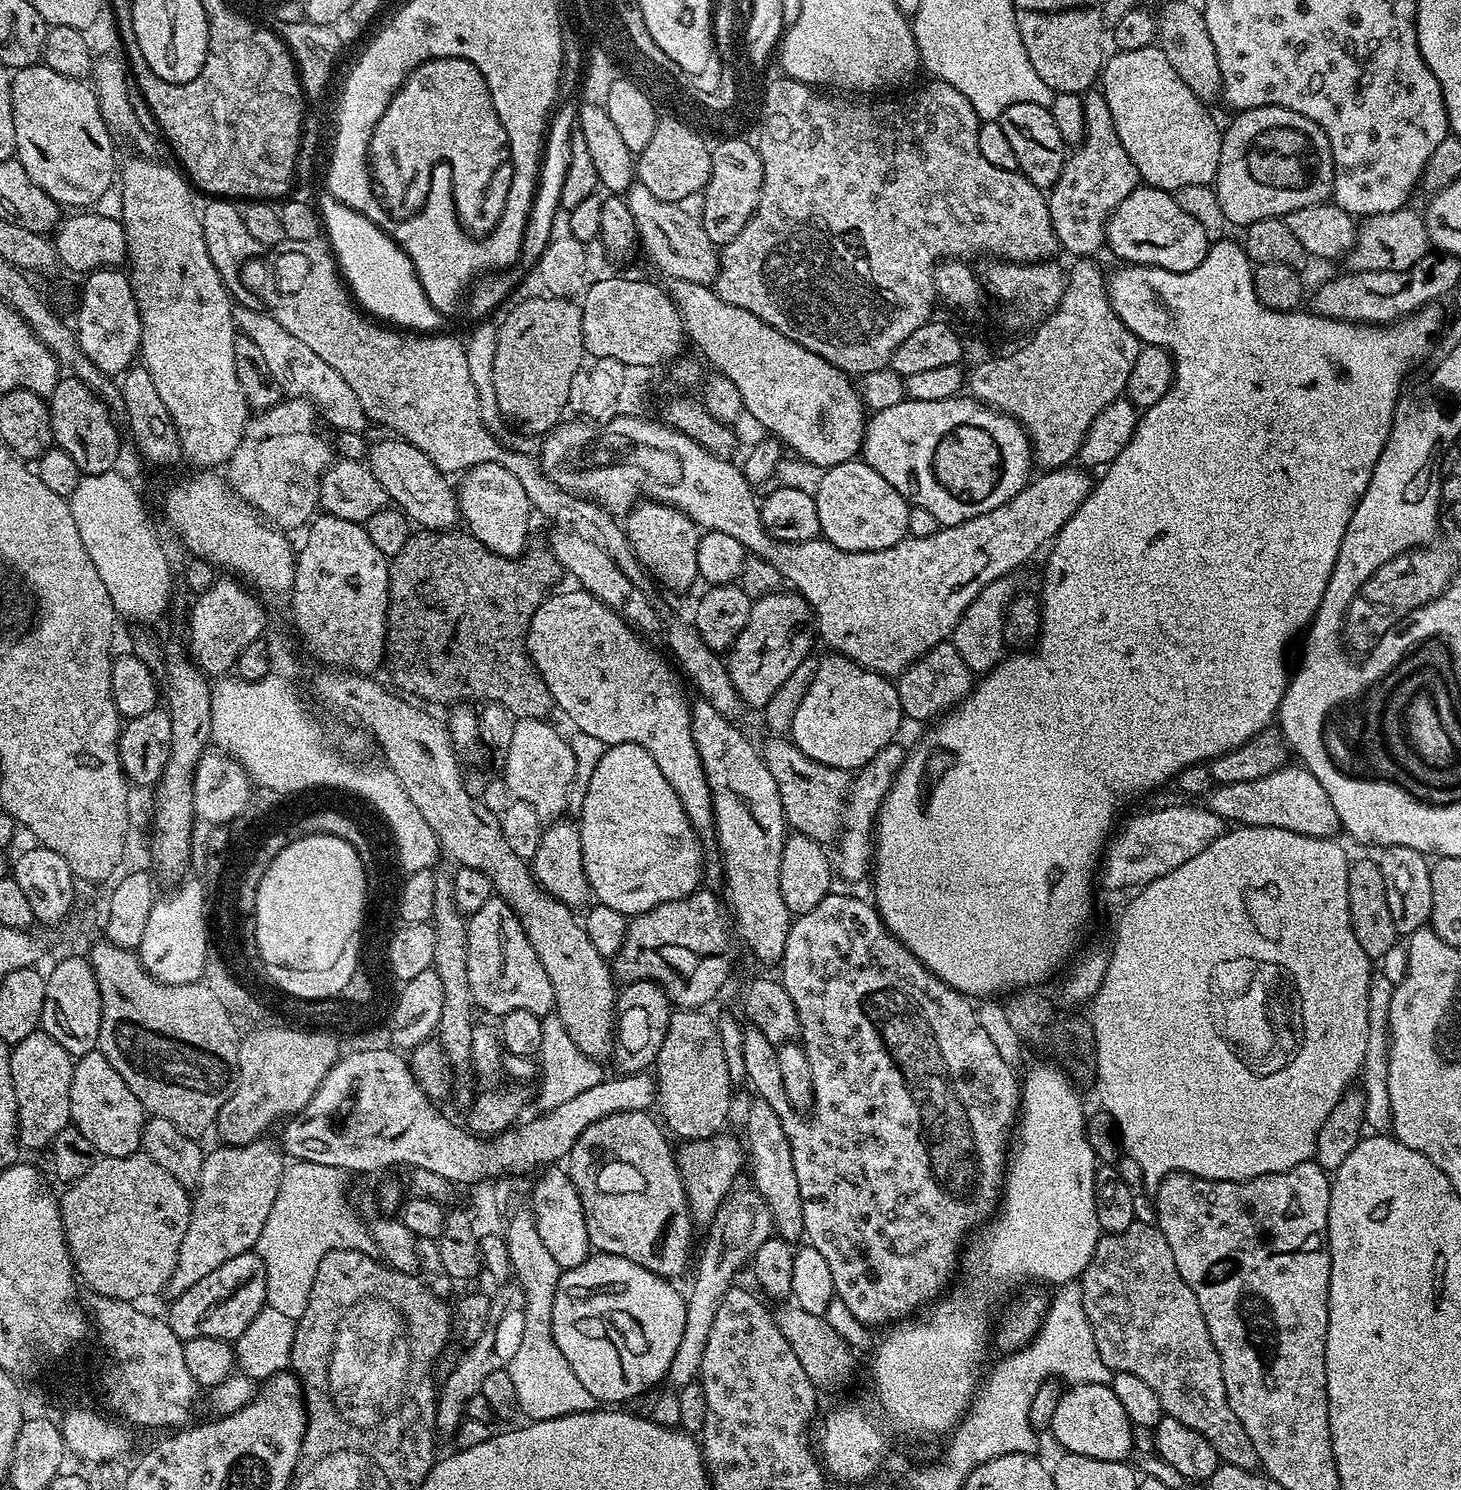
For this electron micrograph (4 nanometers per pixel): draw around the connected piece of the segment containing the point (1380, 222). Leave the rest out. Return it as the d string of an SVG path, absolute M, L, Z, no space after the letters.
M1405 206L1390 214L1365 216L1356 230L1356 243L1346 257L1347 266L1353 272L1374 270L1406 270L1424 256L1429 255L1430 243L1425 217L1418 211L1411 212Z

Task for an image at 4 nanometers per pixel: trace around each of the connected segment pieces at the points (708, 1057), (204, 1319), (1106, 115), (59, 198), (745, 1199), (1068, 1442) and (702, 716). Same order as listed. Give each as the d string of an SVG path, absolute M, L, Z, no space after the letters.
M679 1009L673 1011L670 1025L667 1026L666 1038L662 1049L656 1056L654 1072L657 1077L656 1108L661 1112L663 1125L678 1136L679 1139L709 1140L719 1135L725 1128L726 1120L732 1106L732 1088L734 1081L730 1078L726 1065L726 1056L722 1049L720 1031L716 1020L701 1009Z
M251 1251L246 1254L238 1254L238 1258L230 1258L230 1262L222 1262L222 1266L218 1266L218 1270L206 1274L206 1278L194 1282L194 1286L190 1286L190 1290L175 1297L171 1301L172 1309L166 1313L166 1319L180 1340L218 1338L235 1342L250 1326L250 1322L254 1321L255 1316L266 1307L266 1298L266 1266L263 1265L262 1258L255 1251Z
M1093 86L1083 93L1082 99L1086 114L1084 138L1067 153L1058 182L1047 193L1050 218L1056 237L1060 239L1060 248L1068 251L1069 257L1072 258L1092 258L1097 255L1095 252L1099 248L1105 247L1108 219L1112 217L1122 198L1126 198L1142 184L1140 171L1134 166L1130 154L1126 154L1126 146L1122 146L1122 138L1118 138L1118 130L1114 130L1114 114L1110 114L1110 106L1103 91Z
M42 62L39 64L31 64L25 68L17 68L12 72L12 113L14 114L14 138L16 139L15 159L19 160L20 165L26 170L26 174L36 185L44 191L52 200L61 206L69 204L72 210L84 210L95 200L100 200L108 192L108 187L113 187L114 181L118 176L118 159L116 160L116 152L112 149L114 137L108 131L106 122L100 113L98 106L98 98L95 91L84 80L75 80L66 74L58 74L58 70L50 70L50 66L46 66Z
M737 1187L724 1199L724 1204L716 1212L716 1217L707 1225L708 1237L704 1240L704 1249L700 1252L700 1261L695 1261L696 1281L692 1284L692 1293L686 1296L686 1330L682 1330L682 1342L674 1353L674 1362L670 1362L666 1380L673 1389L679 1390L693 1383L700 1375L702 1354L706 1354L706 1341L710 1339L710 1326L714 1326L714 1317L718 1314L720 1299L733 1287L736 1271L747 1265L756 1255L758 1246L773 1235L772 1210L768 1201L755 1187Z
M1074 1384L1061 1391L1058 1410L1054 1410L1050 1429L1050 1435L1064 1447L1065 1453L1122 1461L1127 1461L1133 1455L1132 1432L1134 1433L1134 1426L1126 1418L1122 1402L1118 1402L1114 1390L1107 1384Z
M703 698L691 701L692 737L694 746L700 755L702 770L706 770L706 782L712 795L712 809L716 826L714 837L720 847L718 858L722 863L722 876L728 880L728 900L736 911L736 924L740 934L748 943L748 948L764 964L783 961L786 950L786 938L794 916L789 912L786 901L782 898L779 885L779 871L782 865L783 846L786 839L786 821L782 810L782 798L778 794L778 782L770 774L761 749L756 748L735 728L731 719L724 717Z

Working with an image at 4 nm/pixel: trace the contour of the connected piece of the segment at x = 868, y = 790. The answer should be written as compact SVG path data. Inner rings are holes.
M893 742L884 747L884 749L881 750L878 754L874 754L874 758L872 761L870 761L868 764L865 764L863 768L859 769L855 773L854 779L852 781L852 786L848 790L848 798L844 801L844 826L843 829L838 837L838 845L840 844L840 872L838 868L838 876L840 879L840 876L844 880L864 880L867 881L870 876L870 869L873 867L874 864L874 829L876 826L877 819L880 814L880 807L882 806L882 802L886 798L886 794L890 790L890 786L893 784L893 782L896 780L896 774L899 772L900 767L902 766L902 762L904 761L906 755L906 748L903 748L902 745L900 745L900 742Z

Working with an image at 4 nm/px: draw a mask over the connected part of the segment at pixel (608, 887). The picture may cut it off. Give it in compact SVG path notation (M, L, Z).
M613 744L605 747L602 762L598 762L594 775L590 777L590 786L586 786L586 802L582 802L578 813L578 827L580 841L582 842L582 864L588 879L587 887L592 888L593 894L596 895L595 899L599 903L610 906L610 910L618 910L622 915L631 918L650 910L654 906L660 906L662 902L674 902L686 898L701 887L706 863L706 855L704 856L703 850L700 849L701 837L694 830L690 818L686 818L686 810L682 806L678 794L674 794L674 786L670 786L670 782L666 782L662 770L658 770L658 762L654 762L654 758L650 758L650 754L646 754L646 750L642 750L642 746L637 744Z

